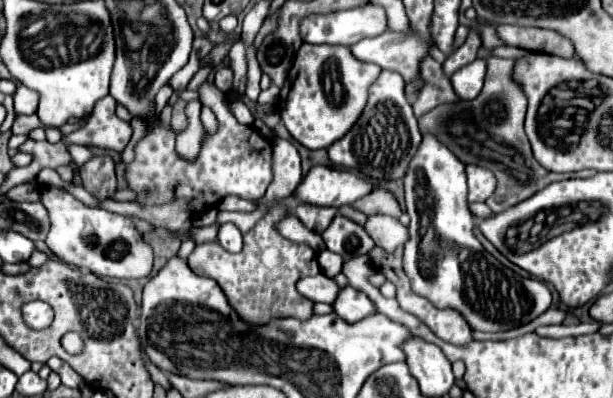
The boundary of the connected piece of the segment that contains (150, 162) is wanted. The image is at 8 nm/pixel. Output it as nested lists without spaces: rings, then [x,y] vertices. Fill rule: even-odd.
[[[211,104],[217,112],[217,134],[205,134],[203,148],[195,162],[185,162],[175,152],[175,130],[163,128],[159,122],[137,144],[135,160],[127,166],[129,188],[139,194],[139,204],[165,204],[175,198],[191,200],[193,214],[199,214],[211,206],[217,206],[227,194],[235,194],[247,200],[259,200],[271,178],[271,144],[253,126],[241,126],[227,104]]]

